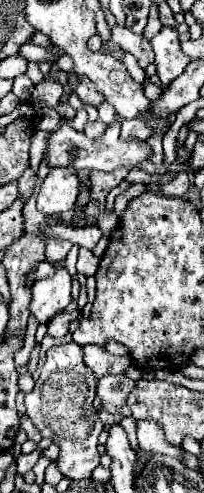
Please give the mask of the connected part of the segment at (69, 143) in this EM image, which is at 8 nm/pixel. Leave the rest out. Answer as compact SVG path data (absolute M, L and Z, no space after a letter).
M114 123L106 129L100 139L88 139L84 133L78 133L72 127L62 127L50 133L48 147L44 151L44 159L50 169L68 167L68 169L98 169L98 171L114 171L114 167L132 169L140 161L148 159L150 147L146 143L138 143L136 139L120 139L120 123Z

